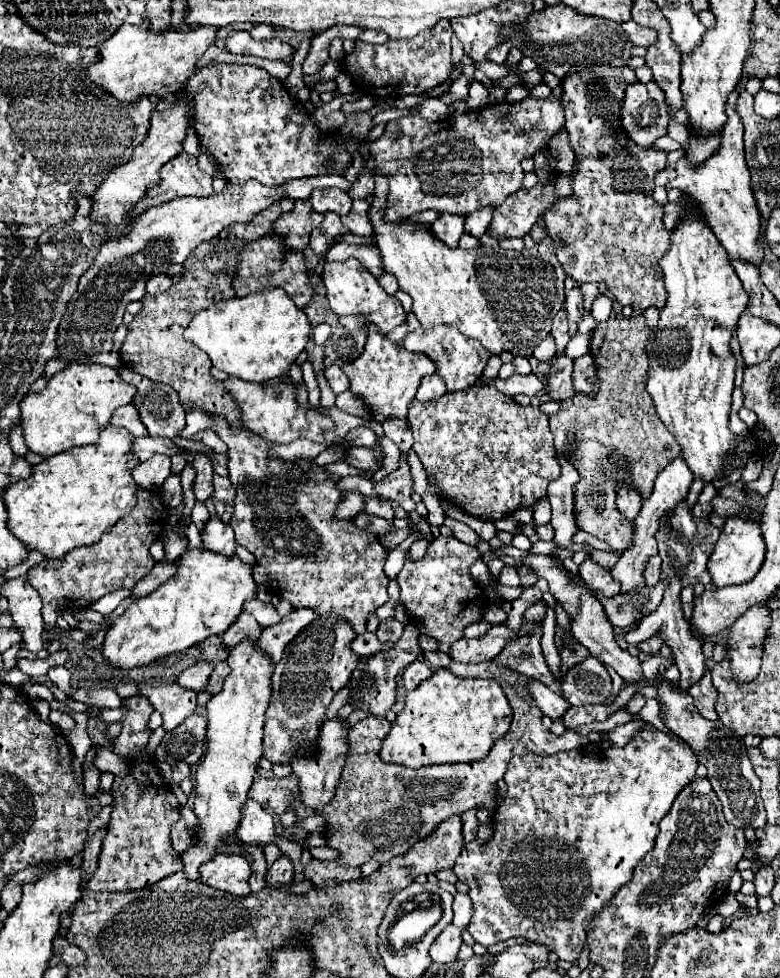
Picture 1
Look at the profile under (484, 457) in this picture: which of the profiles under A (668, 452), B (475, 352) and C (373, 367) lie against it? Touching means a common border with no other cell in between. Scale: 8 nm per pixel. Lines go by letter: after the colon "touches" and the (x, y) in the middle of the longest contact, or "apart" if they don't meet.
A: touches (551, 434)
B: touches (463, 389)
C: touches (408, 408)

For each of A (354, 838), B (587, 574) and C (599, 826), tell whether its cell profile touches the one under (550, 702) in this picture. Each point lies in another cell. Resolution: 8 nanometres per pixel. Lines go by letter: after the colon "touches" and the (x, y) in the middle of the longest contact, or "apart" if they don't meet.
A: touches (533, 698)
B: apart
C: apart

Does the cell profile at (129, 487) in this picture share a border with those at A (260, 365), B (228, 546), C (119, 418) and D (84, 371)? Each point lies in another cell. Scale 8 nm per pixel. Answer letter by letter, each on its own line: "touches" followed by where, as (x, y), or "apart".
A: apart
B: apart
C: touches (122, 427)
D: touches (80, 445)

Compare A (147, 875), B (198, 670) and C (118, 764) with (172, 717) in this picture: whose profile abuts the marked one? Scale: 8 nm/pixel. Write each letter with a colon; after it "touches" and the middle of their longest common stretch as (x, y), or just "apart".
A: touches (147, 700)
B: touches (185, 690)
C: apart

